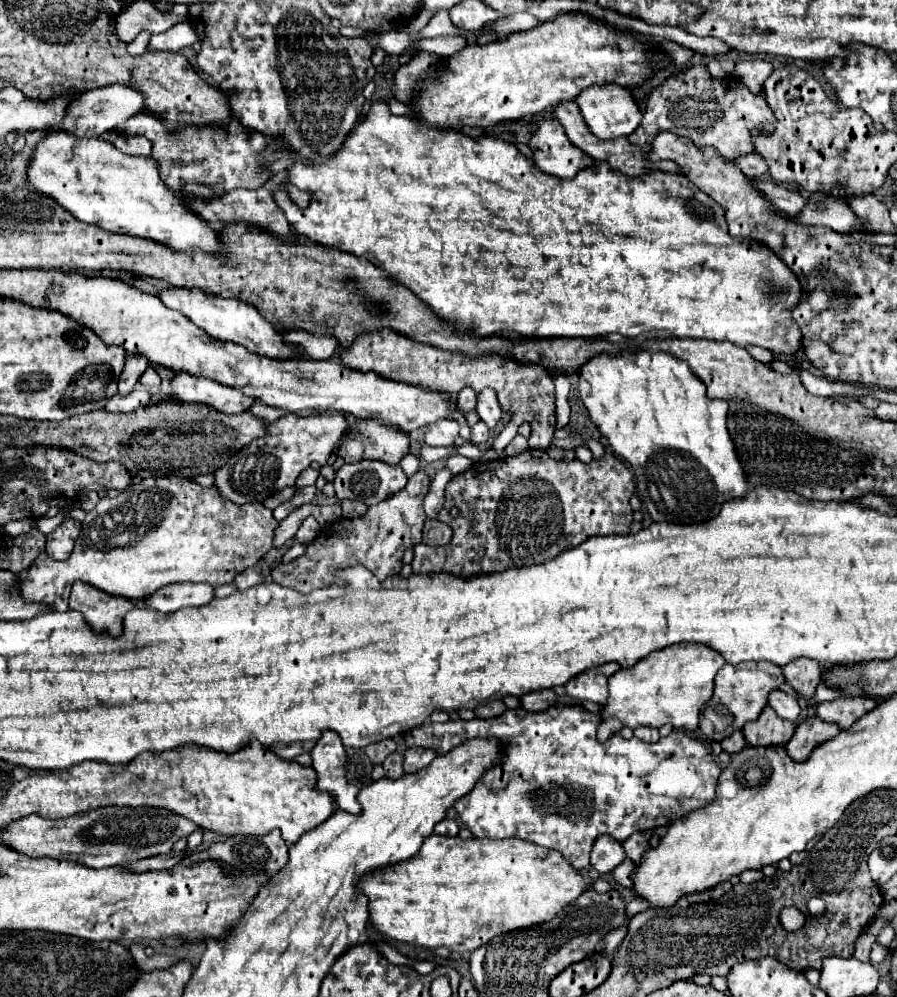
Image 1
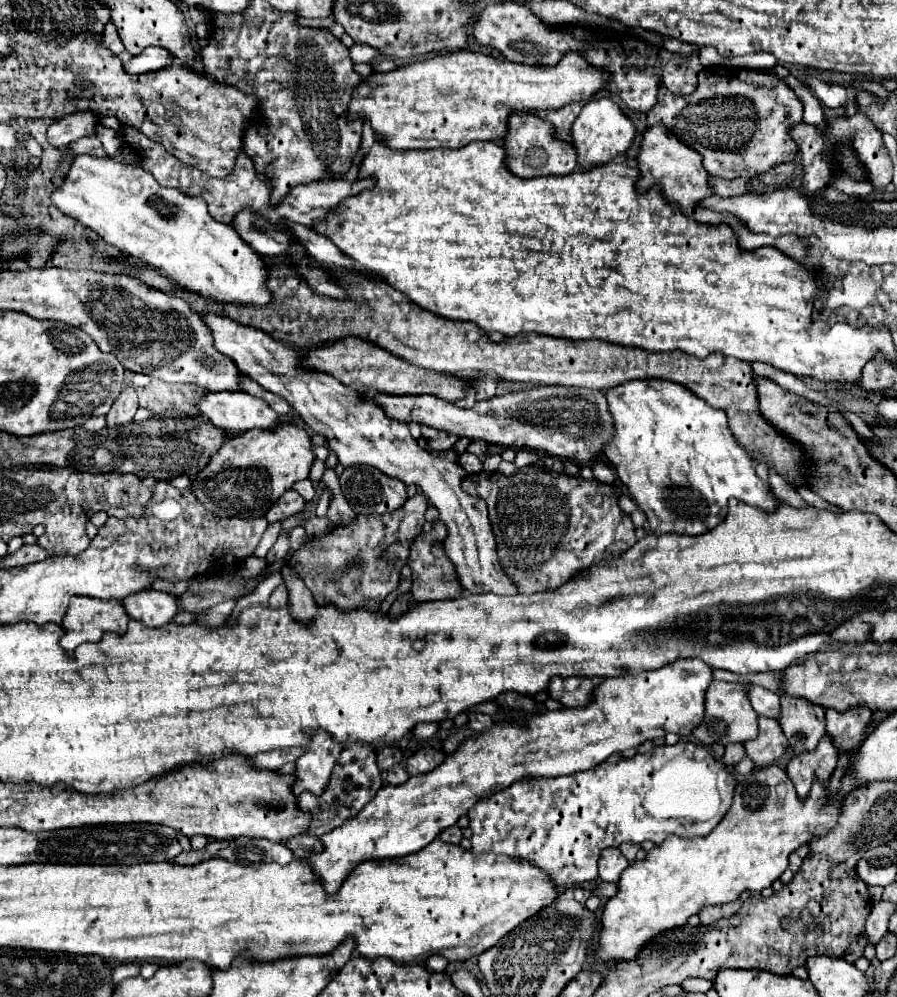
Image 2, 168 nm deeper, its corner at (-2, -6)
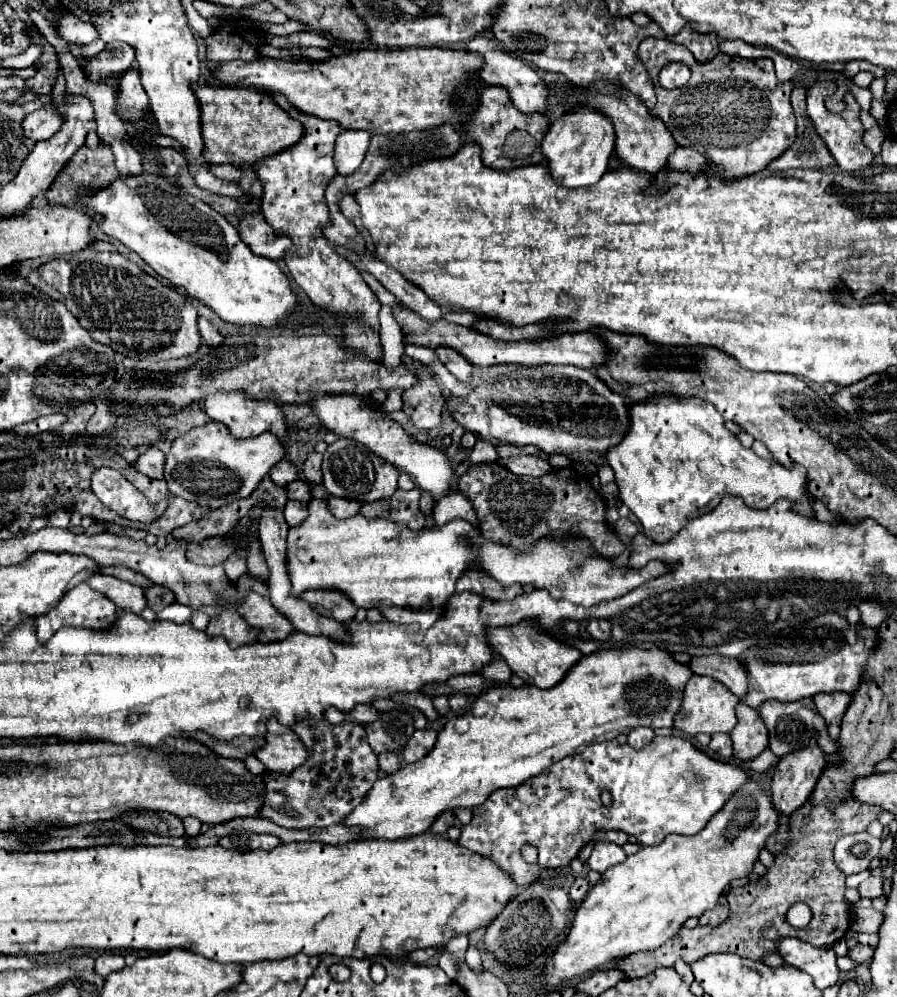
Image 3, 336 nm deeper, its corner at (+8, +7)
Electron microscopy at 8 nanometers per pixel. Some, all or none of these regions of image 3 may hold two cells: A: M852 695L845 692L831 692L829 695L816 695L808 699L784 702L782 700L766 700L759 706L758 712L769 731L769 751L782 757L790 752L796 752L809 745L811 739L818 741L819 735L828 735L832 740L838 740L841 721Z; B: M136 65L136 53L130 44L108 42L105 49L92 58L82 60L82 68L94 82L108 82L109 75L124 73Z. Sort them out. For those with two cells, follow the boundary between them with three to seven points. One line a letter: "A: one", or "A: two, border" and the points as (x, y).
A: two, border (811, 698), (816, 711), (826, 723), (828, 734)
B: one

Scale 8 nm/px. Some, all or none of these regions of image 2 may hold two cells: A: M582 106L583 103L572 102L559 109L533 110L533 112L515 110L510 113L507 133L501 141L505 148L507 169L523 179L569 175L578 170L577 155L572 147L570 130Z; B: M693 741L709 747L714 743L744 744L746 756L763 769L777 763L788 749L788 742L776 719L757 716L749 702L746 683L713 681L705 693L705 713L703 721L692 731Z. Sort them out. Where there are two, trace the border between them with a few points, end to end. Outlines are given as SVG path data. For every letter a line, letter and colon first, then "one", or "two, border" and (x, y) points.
A: two, border (532, 113), (546, 120), (557, 137), (571, 144)
B: two, border (758, 716), (756, 718), (757, 733), (744, 744)

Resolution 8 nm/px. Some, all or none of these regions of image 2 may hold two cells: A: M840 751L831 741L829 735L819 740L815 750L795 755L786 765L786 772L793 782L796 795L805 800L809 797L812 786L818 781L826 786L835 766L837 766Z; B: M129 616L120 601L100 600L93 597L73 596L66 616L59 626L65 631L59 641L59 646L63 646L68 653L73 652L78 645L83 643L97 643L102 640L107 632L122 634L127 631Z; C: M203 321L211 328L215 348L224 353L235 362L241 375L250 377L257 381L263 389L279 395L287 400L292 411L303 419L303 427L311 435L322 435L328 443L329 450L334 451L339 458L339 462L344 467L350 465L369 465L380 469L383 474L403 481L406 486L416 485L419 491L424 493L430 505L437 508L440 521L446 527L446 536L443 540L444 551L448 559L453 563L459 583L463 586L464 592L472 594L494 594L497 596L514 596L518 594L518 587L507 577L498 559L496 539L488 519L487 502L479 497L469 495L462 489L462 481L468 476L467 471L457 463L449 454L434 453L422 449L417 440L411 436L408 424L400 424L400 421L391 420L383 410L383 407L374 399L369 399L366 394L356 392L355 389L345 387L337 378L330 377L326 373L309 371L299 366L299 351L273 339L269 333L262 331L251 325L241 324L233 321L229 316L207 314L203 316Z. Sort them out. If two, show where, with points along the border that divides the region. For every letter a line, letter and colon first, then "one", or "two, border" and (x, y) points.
A: one
B: one
C: one

